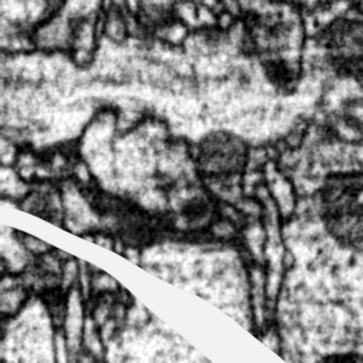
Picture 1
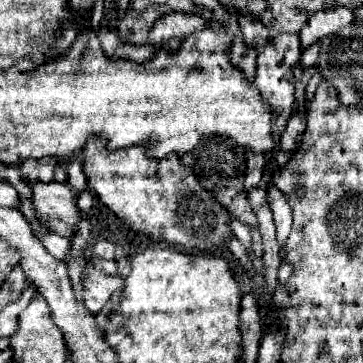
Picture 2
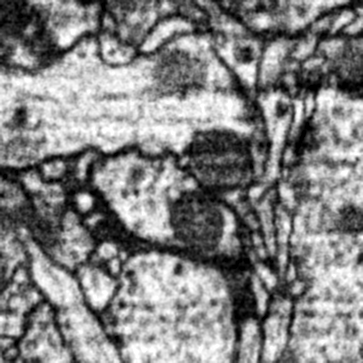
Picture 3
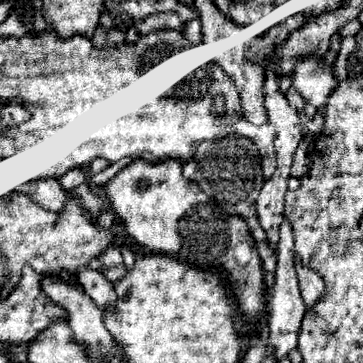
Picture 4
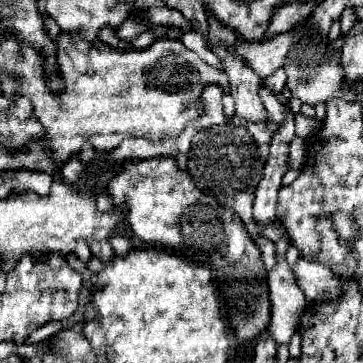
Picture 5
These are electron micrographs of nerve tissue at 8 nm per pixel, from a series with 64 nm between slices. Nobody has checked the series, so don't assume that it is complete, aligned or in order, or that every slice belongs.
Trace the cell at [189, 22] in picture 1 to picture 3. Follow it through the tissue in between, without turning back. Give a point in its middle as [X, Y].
[170, 26]

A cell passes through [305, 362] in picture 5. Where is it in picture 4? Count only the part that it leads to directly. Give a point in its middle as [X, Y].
[350, 194]

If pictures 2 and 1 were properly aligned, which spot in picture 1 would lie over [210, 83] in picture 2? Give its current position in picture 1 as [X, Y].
[214, 75]

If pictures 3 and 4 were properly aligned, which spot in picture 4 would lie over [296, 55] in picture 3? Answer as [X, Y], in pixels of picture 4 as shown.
[300, 61]

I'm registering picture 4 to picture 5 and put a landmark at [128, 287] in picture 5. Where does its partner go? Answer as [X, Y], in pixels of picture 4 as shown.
[134, 295]

